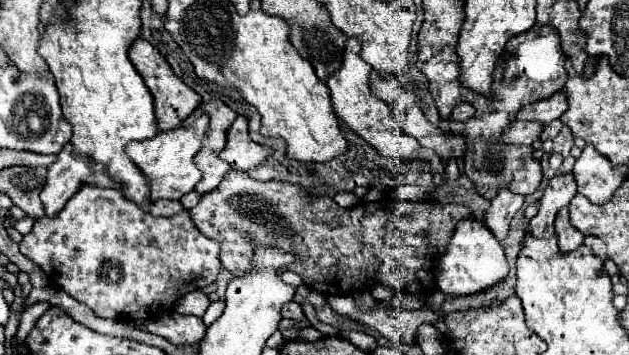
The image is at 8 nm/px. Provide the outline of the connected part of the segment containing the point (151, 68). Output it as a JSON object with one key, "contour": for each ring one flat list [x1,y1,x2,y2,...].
{"contour":[[140,36,132,42,130,50,128,50,128,56,130,56,130,62,134,64,134,68,138,70,138,74,144,78,146,86,150,88,152,96,154,96,154,104,156,104,156,118,160,122,160,130,166,132,166,130,172,130,176,126,182,124,182,120,186,116,190,116,198,104,202,102,202,96,198,92,194,92,192,88,188,88,184,84,184,80,180,80,170,64,164,60,164,56,160,56,160,52,150,44,150,42,144,42]]}

